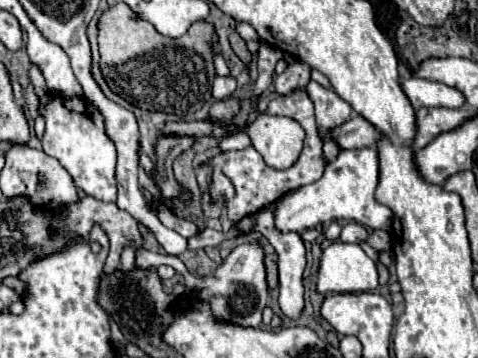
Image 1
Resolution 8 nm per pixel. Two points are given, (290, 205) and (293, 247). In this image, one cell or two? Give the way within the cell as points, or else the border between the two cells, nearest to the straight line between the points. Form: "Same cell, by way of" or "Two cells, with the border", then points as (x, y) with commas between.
Two cells, with the border (274, 213), (274, 225), (276, 225), (276, 227), (279, 230), (281, 230), (281, 232), (293, 231), (300, 233)

